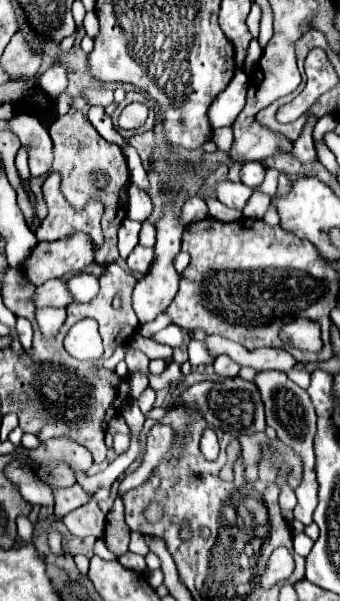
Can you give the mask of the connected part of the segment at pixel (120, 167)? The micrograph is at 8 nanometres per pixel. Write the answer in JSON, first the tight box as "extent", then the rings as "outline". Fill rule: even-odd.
{"extent":[49,109,129,265],"outline":[[[69,109],[67,115],[55,119],[55,123],[49,125],[49,135],[53,139],[53,167],[49,173],[61,173],[61,193],[75,209],[83,209],[91,199],[99,199],[103,203],[103,237],[105,245],[95,249],[95,261],[101,265],[107,265],[115,259],[119,259],[117,253],[117,229],[121,221],[127,215],[127,183],[129,183],[129,169],[123,151],[115,145],[105,141],[95,127],[83,117],[81,111]],[[81,147],[81,151],[77,149]]]}

